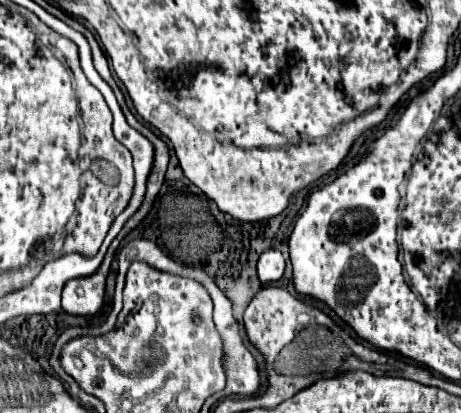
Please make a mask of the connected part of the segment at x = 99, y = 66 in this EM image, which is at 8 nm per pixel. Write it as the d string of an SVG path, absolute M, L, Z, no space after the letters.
M94 43L94 45L90 45L90 47L92 47L92 59L94 59L94 67L96 67L96 71L98 71L100 77L114 89L114 93L118 93L120 89L118 89L118 85L116 85L116 81L114 81L110 69L108 69L108 61L106 61L102 49L98 47L98 43Z

